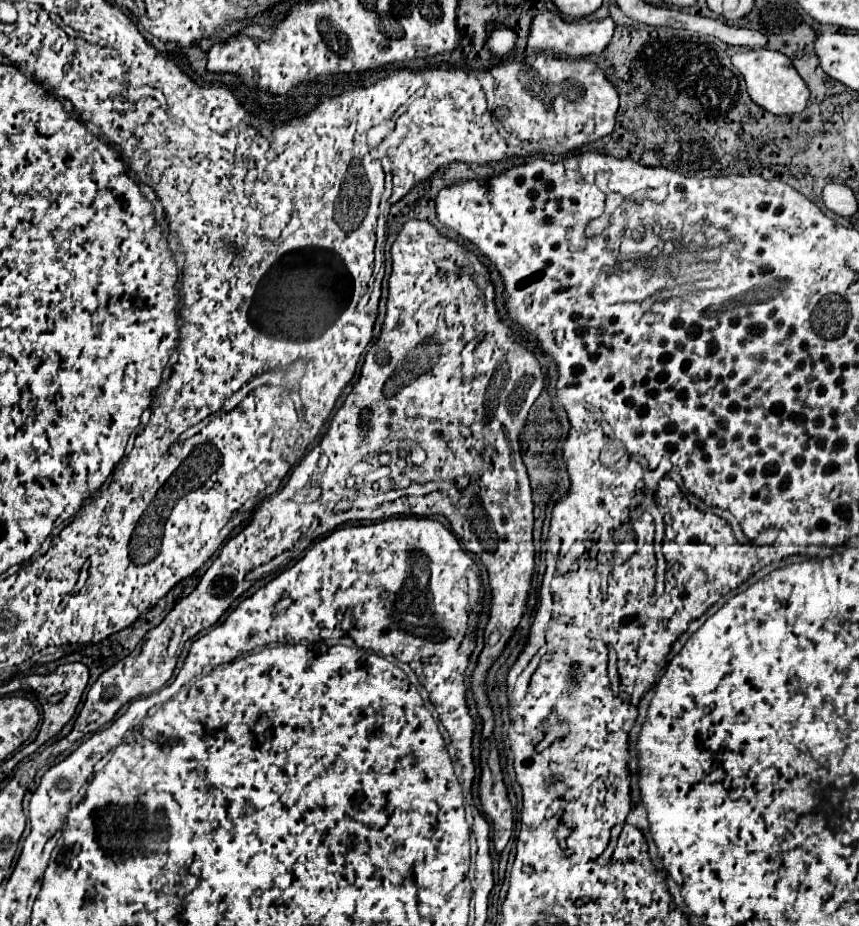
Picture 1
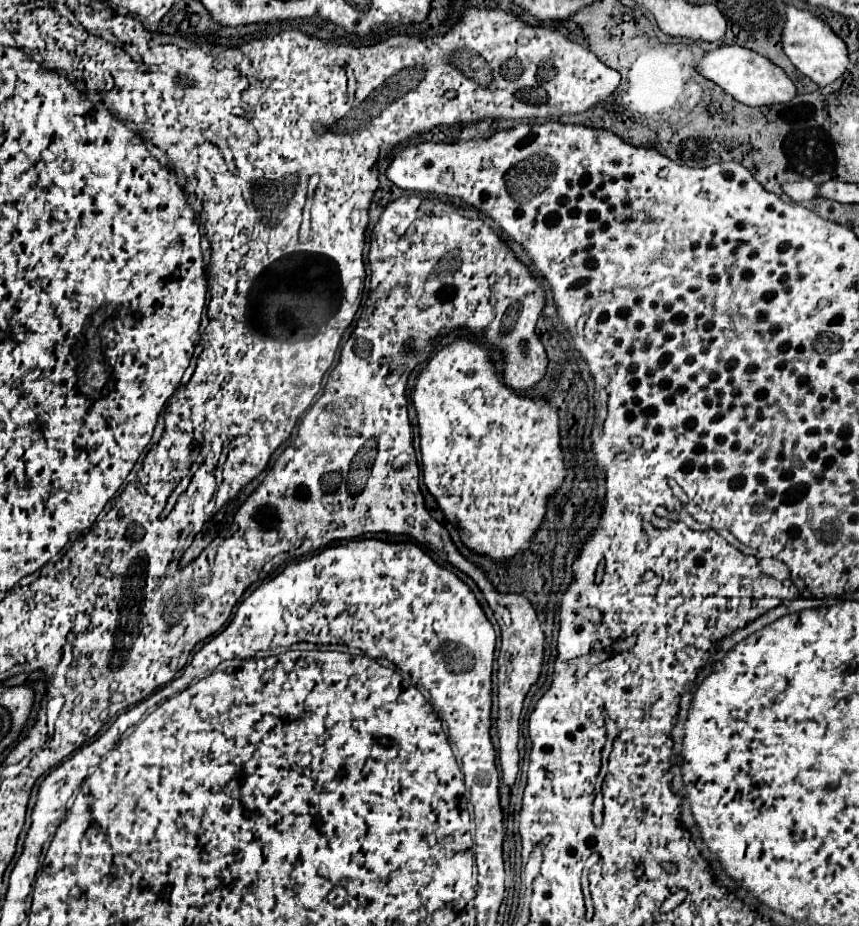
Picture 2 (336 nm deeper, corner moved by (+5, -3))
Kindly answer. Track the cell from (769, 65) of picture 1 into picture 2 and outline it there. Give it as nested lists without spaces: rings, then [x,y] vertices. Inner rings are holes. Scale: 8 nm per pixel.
[[[722,45],[714,51],[708,51],[696,71],[714,81],[718,87],[722,87],[728,95],[732,95],[736,101],[750,105],[750,107],[762,107],[762,105],[774,105],[774,103],[788,103],[796,97],[796,87],[790,81],[790,77],[778,67],[774,65],[770,59],[740,47],[740,45]]]

